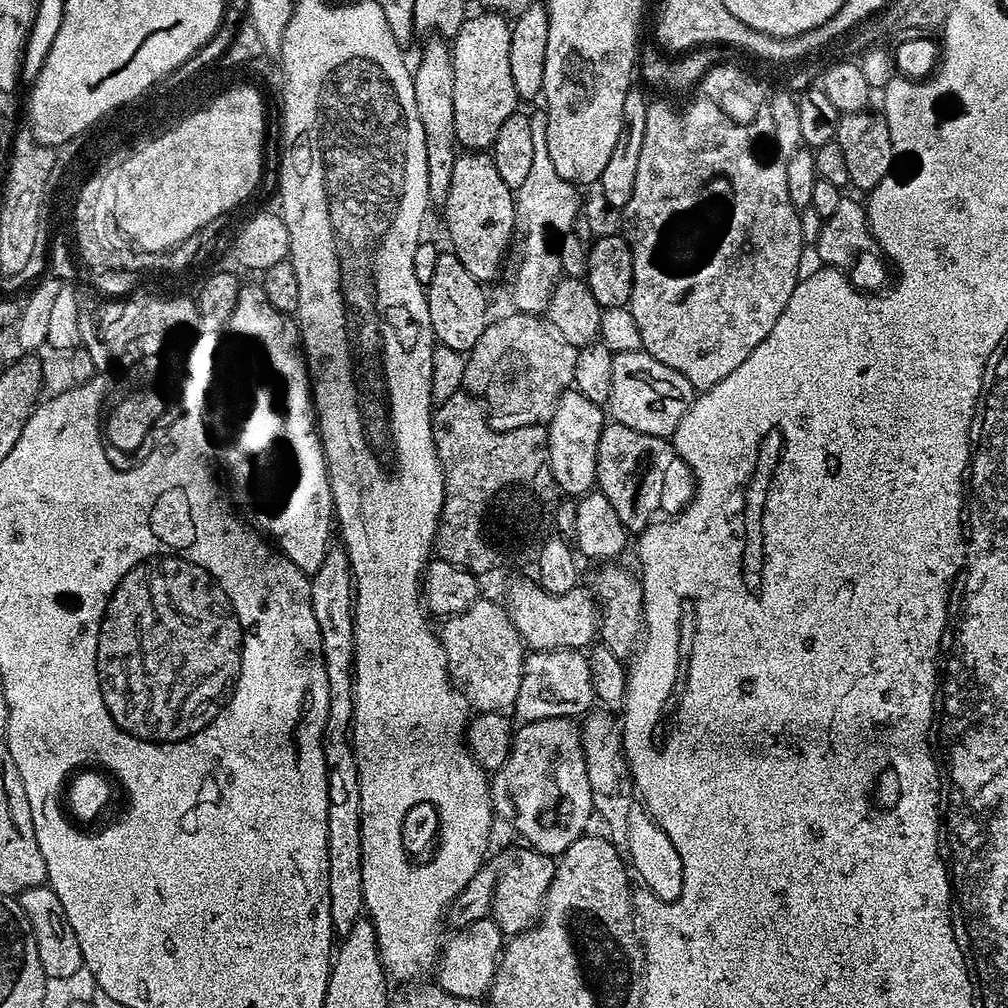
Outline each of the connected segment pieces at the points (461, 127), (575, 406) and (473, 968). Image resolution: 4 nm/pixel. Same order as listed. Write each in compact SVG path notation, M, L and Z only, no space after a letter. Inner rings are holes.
M481 10L477 16L469 15L451 41L454 62L454 130L456 143L464 150L491 149L502 122L518 110L518 97L514 88L514 77L510 74L510 34L512 25L509 17Z
M569 390L561 394L554 416L546 425L548 429L547 471L552 472L556 487L565 497L587 496L596 488L596 459L598 438L606 423L603 407L580 392Z
M491 918L479 920L451 934L453 936L449 940L447 937L434 969L435 983L444 992L467 1000L480 1000L492 987L492 979L496 973L496 966L500 962L506 937L496 925L496 921Z

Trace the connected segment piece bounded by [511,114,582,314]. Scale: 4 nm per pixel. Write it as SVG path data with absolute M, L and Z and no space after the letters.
M532 114L530 115L530 131L534 141L534 158L530 165L530 171L526 182L515 189L516 214L519 223L522 225L522 236L524 232L524 245L520 248L520 261L516 264L516 273L512 276L512 308L518 312L543 313L548 307L548 300L551 299L555 290L556 282L561 275L561 262L557 250L556 240L562 238L572 229L576 217L580 214L582 208L582 198L579 189L568 182L554 167L551 161L550 150L546 143L546 122L547 115Z

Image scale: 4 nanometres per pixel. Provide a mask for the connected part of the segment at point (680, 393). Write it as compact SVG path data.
M646 351L618 352L613 355L614 371L610 381L610 398L606 412L615 423L630 426L630 430L638 430L651 436L671 437L678 422L686 418L686 410L690 410L692 401L698 392L678 374L678 370L670 370L658 358Z

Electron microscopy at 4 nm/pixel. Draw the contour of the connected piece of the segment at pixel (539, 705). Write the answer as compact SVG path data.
M559 648L553 652L532 652L525 659L523 680L519 684L512 714L522 724L542 719L580 718L593 707L595 700L591 668L583 651Z

